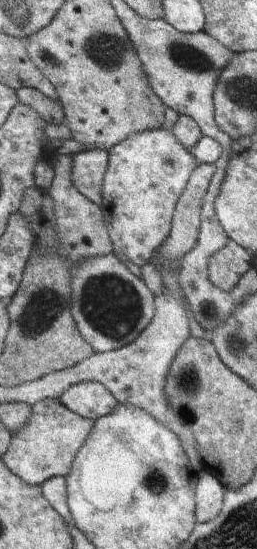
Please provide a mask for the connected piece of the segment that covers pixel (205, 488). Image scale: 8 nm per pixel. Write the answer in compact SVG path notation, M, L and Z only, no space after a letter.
M208 471L199 473L195 489L195 518L198 524L212 521L222 509L223 486Z

